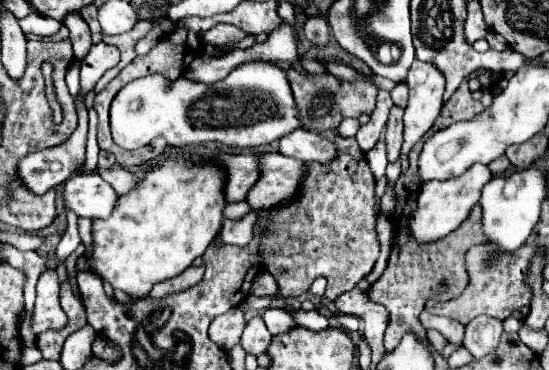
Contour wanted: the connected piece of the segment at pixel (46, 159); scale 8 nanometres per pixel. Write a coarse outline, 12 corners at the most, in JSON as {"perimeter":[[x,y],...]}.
{"perimeter":[[76,102],[68,142],[24,156],[16,170],[36,196],[64,184],[84,160],[88,112]]}

